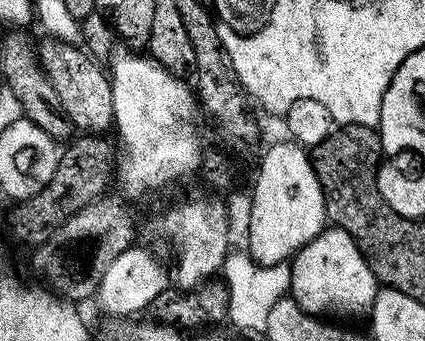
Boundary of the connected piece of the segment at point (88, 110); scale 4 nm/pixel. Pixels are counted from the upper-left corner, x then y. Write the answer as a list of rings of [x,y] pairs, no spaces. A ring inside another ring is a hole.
[[[47,38],[44,41],[44,44],[40,43],[37,48],[39,63],[47,71],[49,82],[53,86],[53,90],[57,90],[57,98],[61,98],[61,106],[65,110],[68,119],[71,120],[72,125],[83,134],[106,133],[108,131],[106,128],[110,129],[115,123],[113,94],[111,93],[111,81],[108,73],[104,69],[102,72],[75,44],[66,44],[63,40],[54,38]]]

